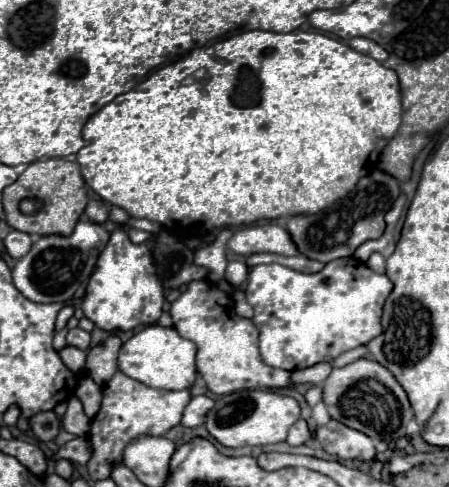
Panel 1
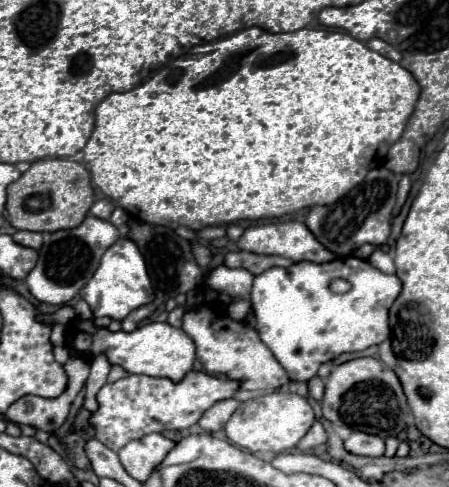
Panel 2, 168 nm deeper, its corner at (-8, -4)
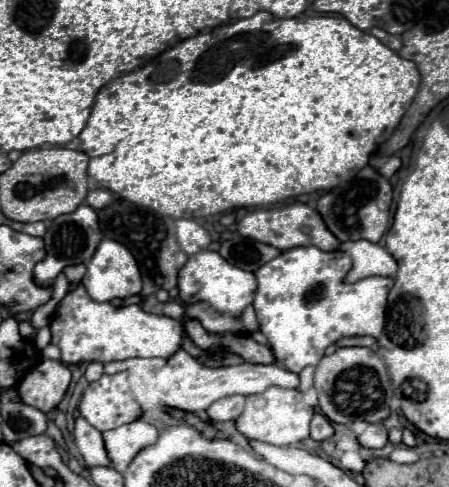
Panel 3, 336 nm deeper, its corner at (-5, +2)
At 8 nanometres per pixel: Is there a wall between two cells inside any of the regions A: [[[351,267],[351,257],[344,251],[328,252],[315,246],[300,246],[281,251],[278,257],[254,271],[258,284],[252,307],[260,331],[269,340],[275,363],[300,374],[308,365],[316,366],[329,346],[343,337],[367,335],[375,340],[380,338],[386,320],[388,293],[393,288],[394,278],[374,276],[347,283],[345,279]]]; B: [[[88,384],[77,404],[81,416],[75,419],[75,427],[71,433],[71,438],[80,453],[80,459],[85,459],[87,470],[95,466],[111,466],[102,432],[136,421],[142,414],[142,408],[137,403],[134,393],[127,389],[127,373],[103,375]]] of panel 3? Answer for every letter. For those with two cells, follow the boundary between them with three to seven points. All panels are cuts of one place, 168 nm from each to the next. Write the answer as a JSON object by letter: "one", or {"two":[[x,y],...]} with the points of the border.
{"A":"one","B":{"two":[[81,416],[91,424],[101,432]]}}

